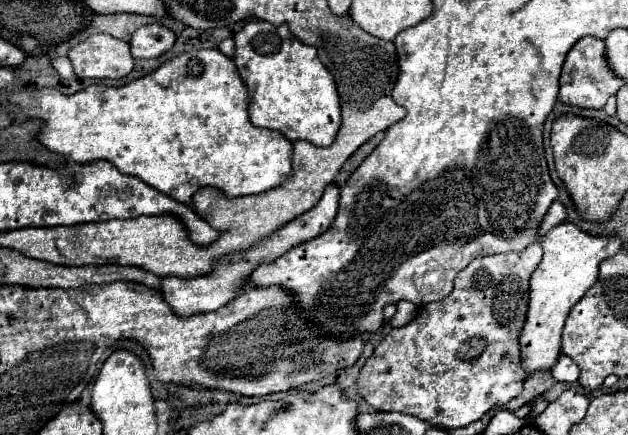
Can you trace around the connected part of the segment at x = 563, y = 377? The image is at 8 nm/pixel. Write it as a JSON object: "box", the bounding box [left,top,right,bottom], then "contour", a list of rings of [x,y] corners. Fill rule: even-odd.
{"box":[552,355,578,383],"contour":[[[560,355],[558,363],[552,369],[552,377],[560,383],[574,383],[574,381],[578,381],[578,367],[570,357]]]}

